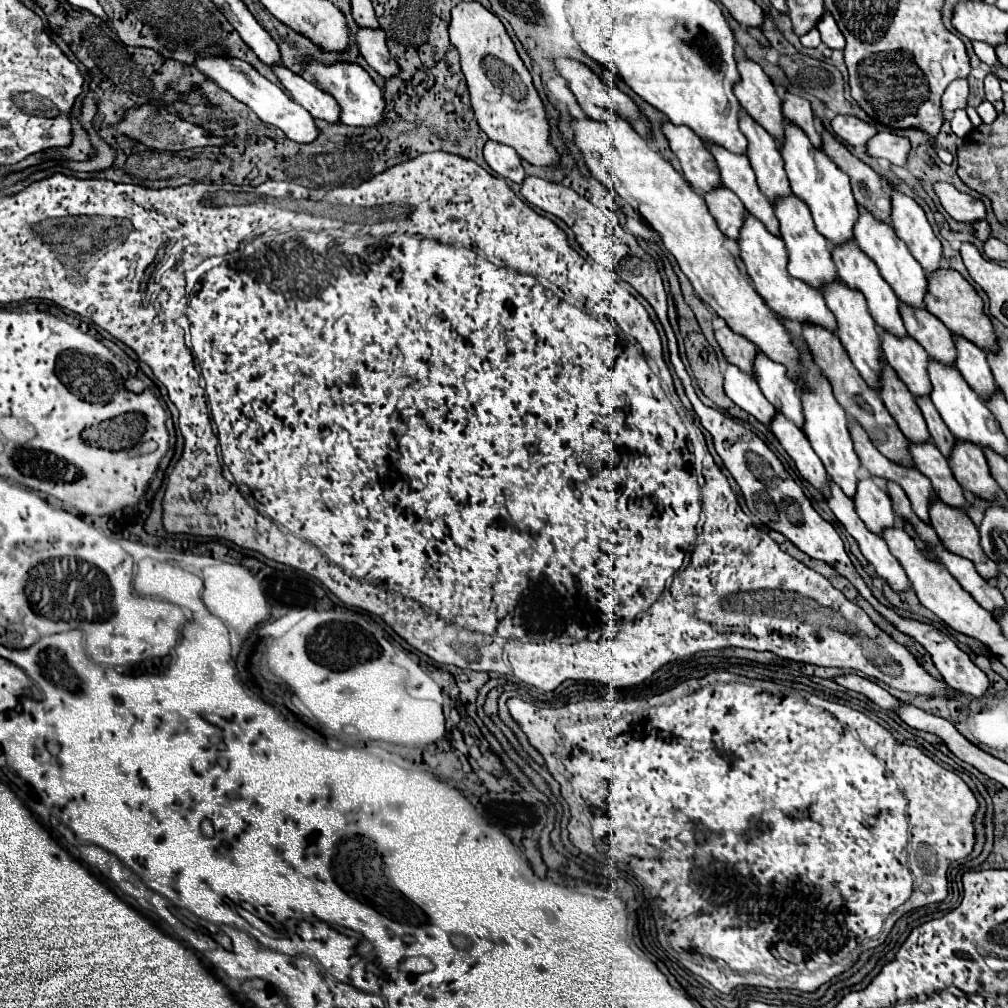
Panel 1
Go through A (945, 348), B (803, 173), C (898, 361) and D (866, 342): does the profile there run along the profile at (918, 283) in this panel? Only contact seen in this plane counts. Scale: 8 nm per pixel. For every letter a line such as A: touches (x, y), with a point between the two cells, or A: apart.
A: touches (910, 305)
B: touches (854, 223)
C: apart
D: apart

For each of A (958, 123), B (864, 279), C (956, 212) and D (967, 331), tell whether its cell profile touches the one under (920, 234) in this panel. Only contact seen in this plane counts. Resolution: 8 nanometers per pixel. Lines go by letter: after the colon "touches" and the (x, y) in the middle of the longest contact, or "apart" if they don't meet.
A: apart
B: apart
C: apart
D: touches (936, 269)

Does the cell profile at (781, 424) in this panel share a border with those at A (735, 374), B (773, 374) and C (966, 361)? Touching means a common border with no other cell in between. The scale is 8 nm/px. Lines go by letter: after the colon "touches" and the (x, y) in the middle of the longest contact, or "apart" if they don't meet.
A: touches (771, 418)
B: touches (789, 419)
C: apart

